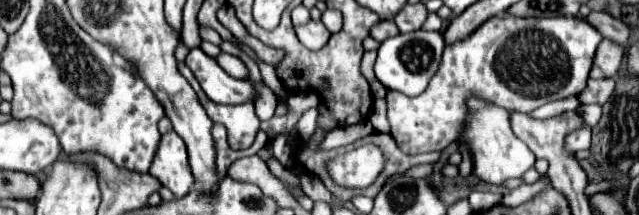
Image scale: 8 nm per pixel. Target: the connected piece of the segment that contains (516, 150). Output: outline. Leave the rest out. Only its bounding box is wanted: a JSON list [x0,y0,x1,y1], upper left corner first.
[458,97,534,185]

